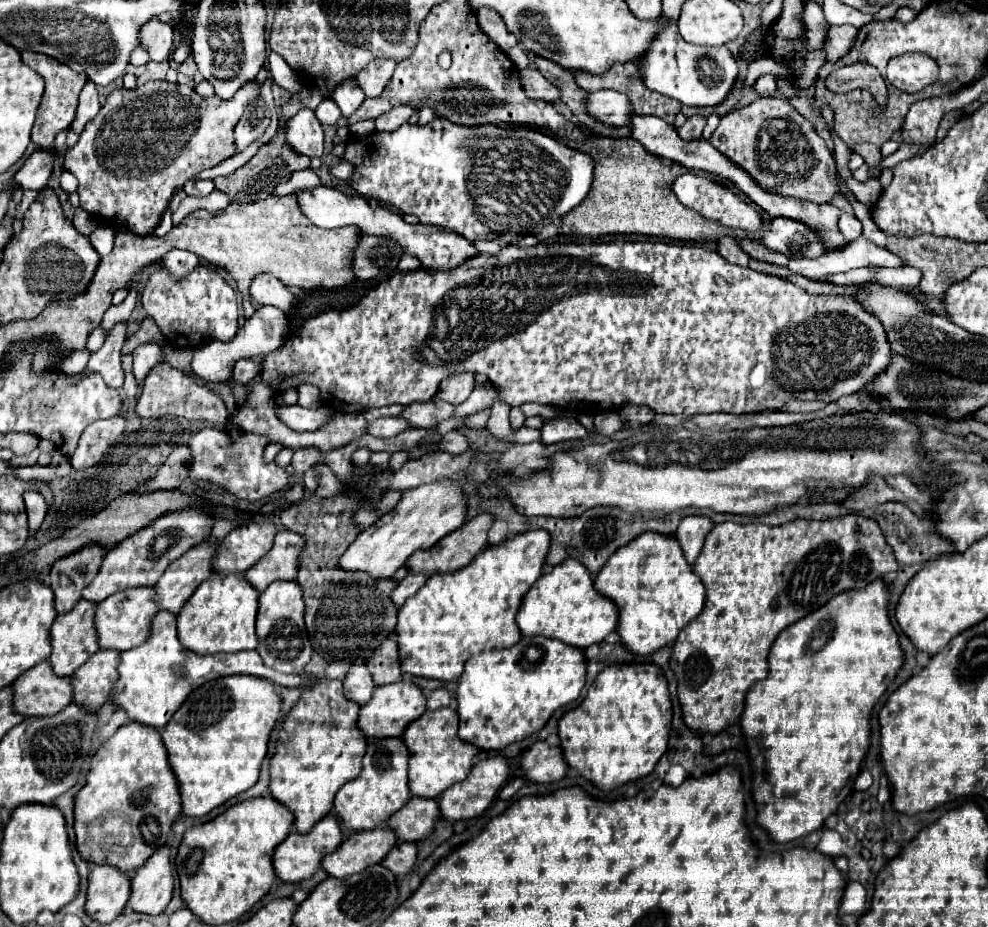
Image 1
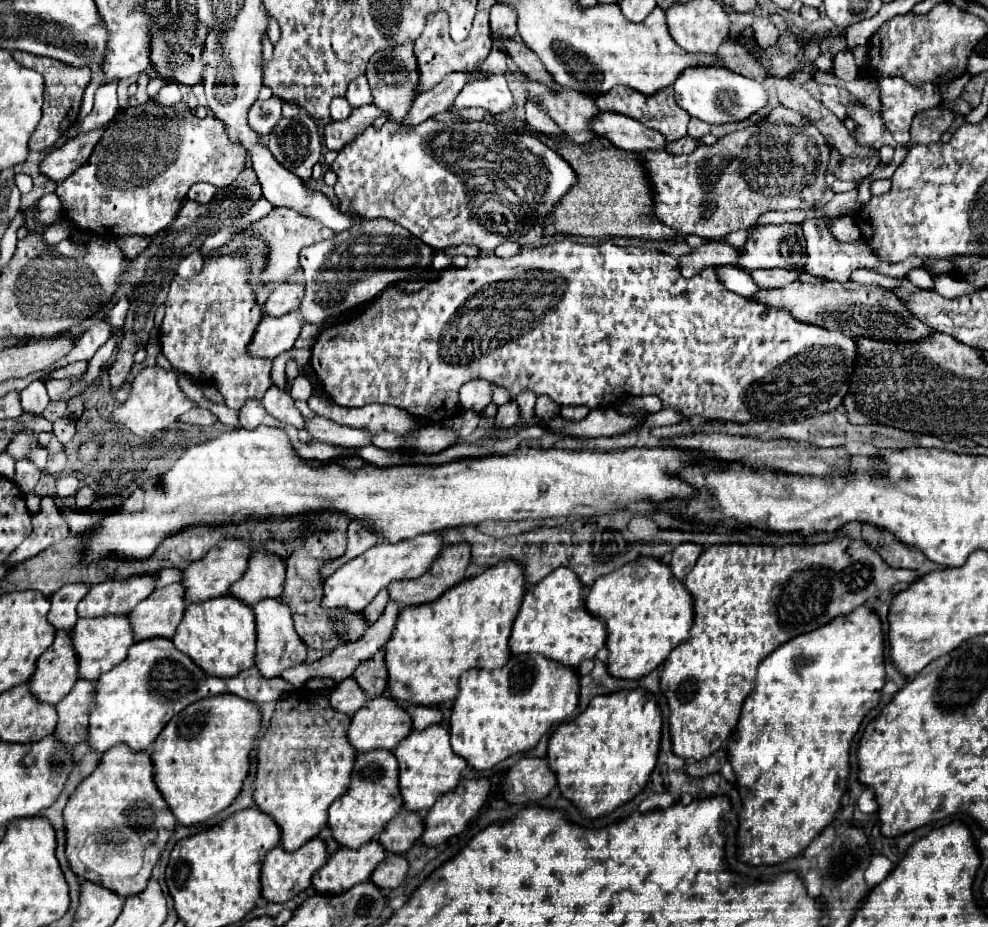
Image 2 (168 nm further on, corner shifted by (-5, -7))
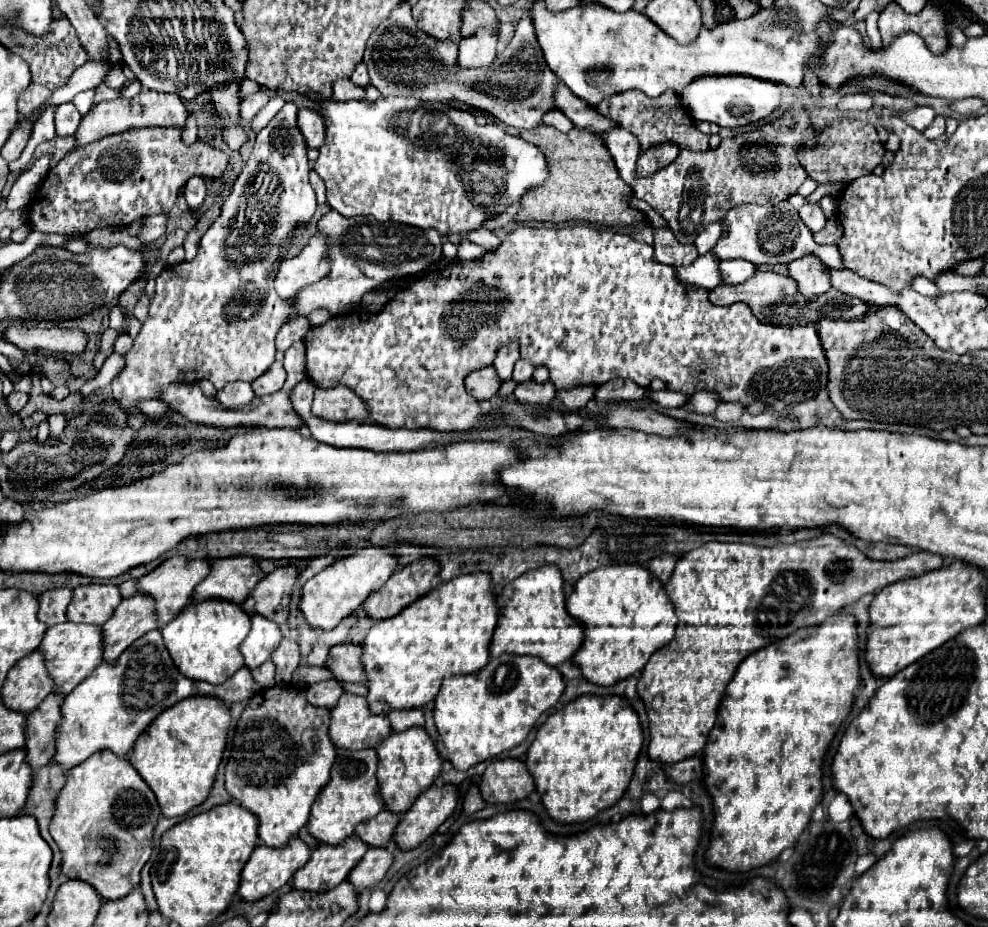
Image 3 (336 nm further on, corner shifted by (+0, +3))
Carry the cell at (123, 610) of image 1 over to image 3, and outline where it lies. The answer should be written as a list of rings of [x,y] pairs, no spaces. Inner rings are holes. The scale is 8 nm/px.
[[[63,622],[57,626],[51,626],[39,648],[45,658],[45,668],[49,672],[49,678],[53,680],[53,692],[67,696],[89,672],[93,672],[103,662],[103,642],[101,642],[101,626],[93,624],[75,624],[75,622]]]

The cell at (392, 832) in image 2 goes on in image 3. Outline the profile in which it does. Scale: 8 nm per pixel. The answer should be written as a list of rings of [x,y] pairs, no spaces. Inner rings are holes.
[[[383,810],[375,818],[371,818],[367,822],[361,822],[357,826],[357,836],[361,840],[365,840],[367,846],[385,848],[391,842],[397,824],[399,824],[399,816],[389,812],[389,810]]]

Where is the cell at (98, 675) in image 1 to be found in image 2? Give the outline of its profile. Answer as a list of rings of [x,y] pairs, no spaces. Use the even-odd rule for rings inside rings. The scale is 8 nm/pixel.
[[[78,680],[74,690],[58,702],[58,726],[56,736],[64,744],[78,744],[86,740],[86,722],[90,718],[90,706],[94,706],[94,690],[98,682]]]

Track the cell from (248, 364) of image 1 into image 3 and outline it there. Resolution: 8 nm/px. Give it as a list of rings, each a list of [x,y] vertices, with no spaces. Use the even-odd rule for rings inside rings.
[[[287,102],[279,112],[277,116],[269,122],[267,128],[263,128],[257,138],[255,138],[255,144],[253,144],[253,150],[251,150],[251,156],[249,160],[243,164],[243,170],[241,174],[237,176],[235,184],[233,184],[233,190],[231,194],[227,196],[225,204],[223,204],[223,212],[221,216],[211,224],[211,228],[203,234],[201,242],[199,242],[199,252],[193,260],[189,262],[181,262],[177,266],[168,266],[167,270],[157,278],[157,288],[155,288],[155,296],[149,304],[149,316],[147,320],[143,322],[137,338],[134,339],[132,349],[129,354],[125,354],[127,358],[127,366],[125,370],[113,380],[113,398],[123,406],[123,408],[137,408],[137,400],[141,398],[157,398],[157,392],[169,384],[191,384],[191,382],[199,382],[203,378],[211,380],[213,386],[217,390],[221,390],[225,384],[229,382],[237,382],[237,380],[243,380],[243,382],[253,382],[257,376],[261,376],[275,360],[275,334],[277,330],[285,324],[285,320],[289,318],[289,312],[293,312],[291,308],[291,300],[281,300],[275,292],[275,288],[271,288],[271,282],[273,282],[273,276],[275,276],[275,270],[279,268],[279,264],[283,262],[283,256],[287,254],[287,248],[289,248],[289,242],[285,240],[291,240],[295,230],[299,226],[307,226],[313,218],[313,212],[317,208],[317,202],[315,202],[315,192],[309,184],[309,160],[307,160],[307,146],[305,146],[305,140],[301,136],[301,132],[297,130],[297,106]]]

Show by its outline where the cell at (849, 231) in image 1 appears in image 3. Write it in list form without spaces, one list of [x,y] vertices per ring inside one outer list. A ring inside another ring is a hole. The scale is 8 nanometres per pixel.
[[[805,204],[799,208],[799,218],[803,220],[803,224],[811,230],[811,232],[819,232],[821,228],[825,228],[825,216],[819,208],[819,204]]]

